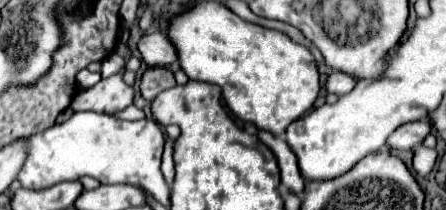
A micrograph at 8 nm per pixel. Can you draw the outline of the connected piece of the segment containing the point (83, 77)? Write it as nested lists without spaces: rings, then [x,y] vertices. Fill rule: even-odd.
[[[82,70],[82,72],[78,72],[78,76],[76,76],[76,82],[78,82],[80,88],[90,88],[90,86],[94,86],[98,80],[100,80],[100,74],[92,74],[92,72],[88,72],[88,70]]]

